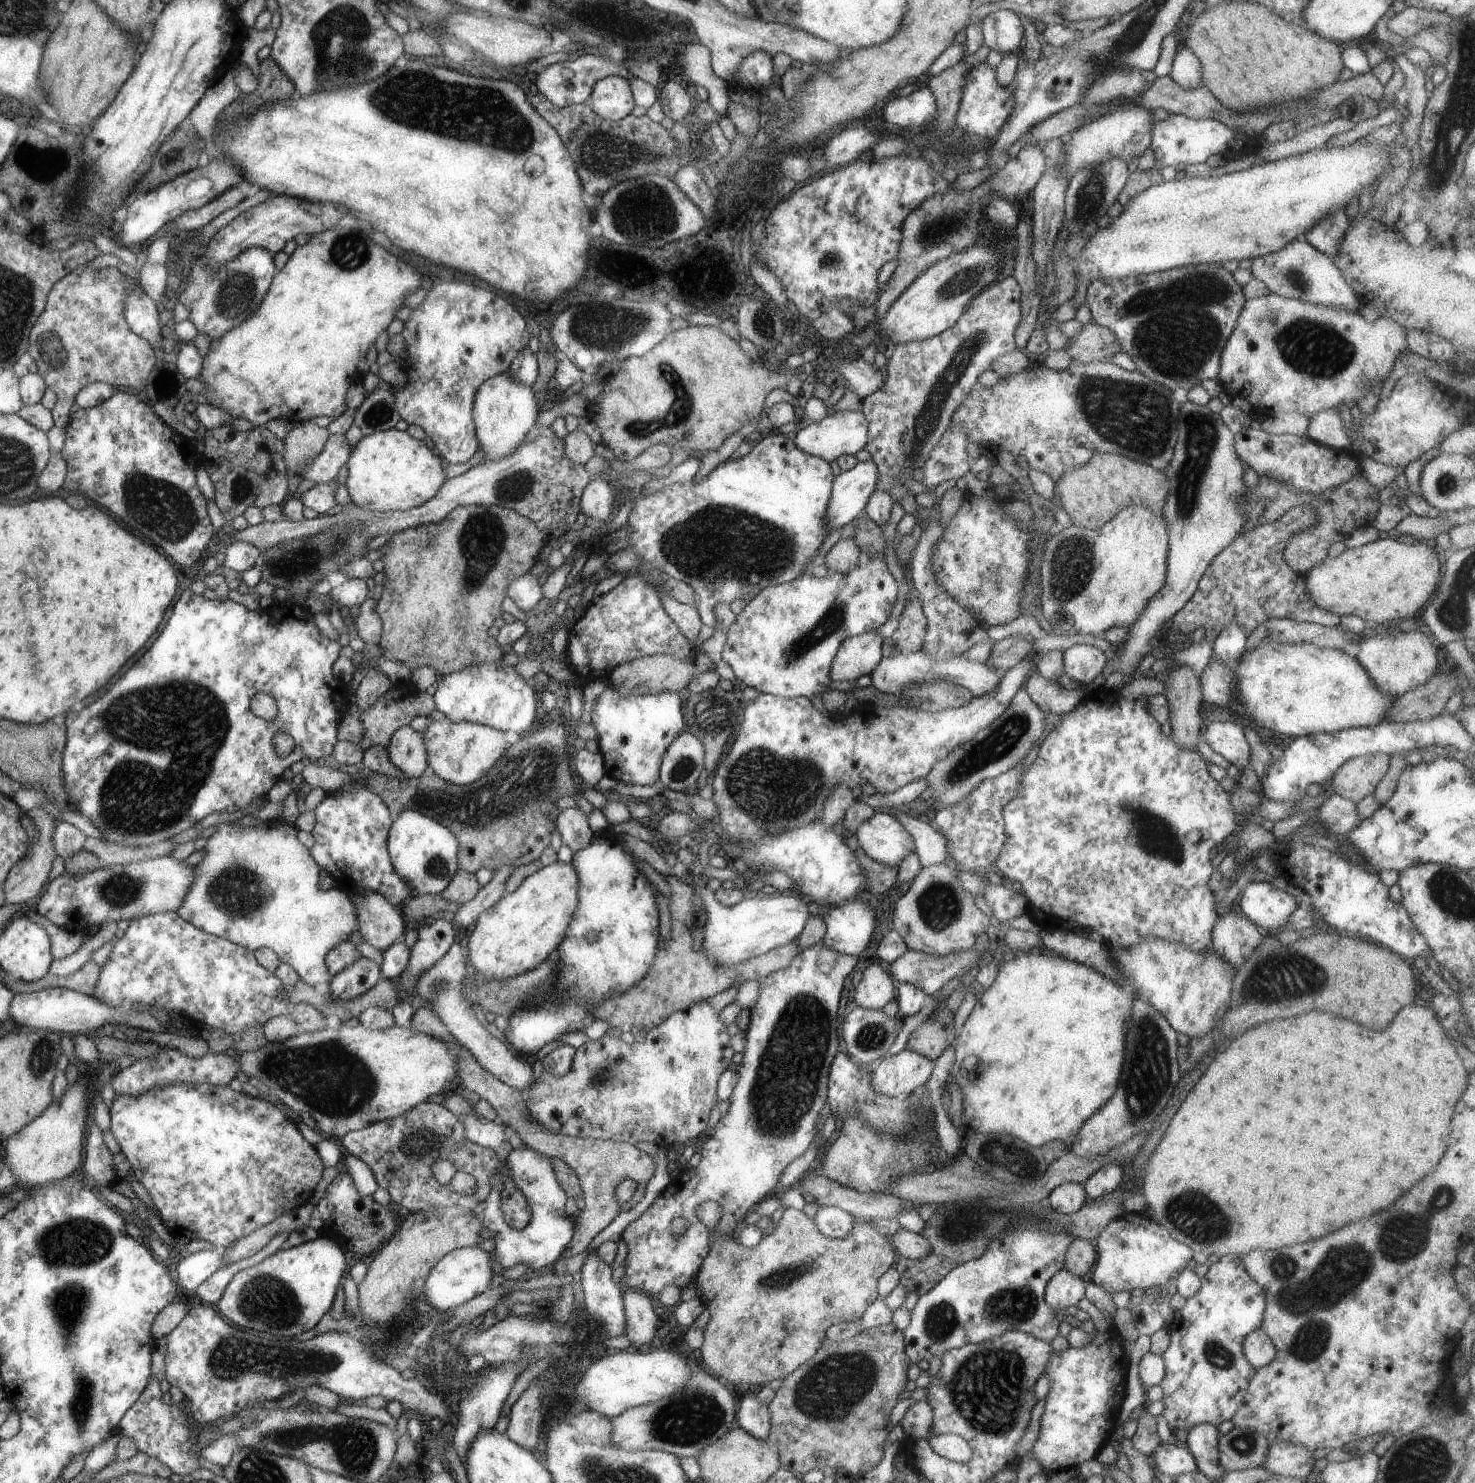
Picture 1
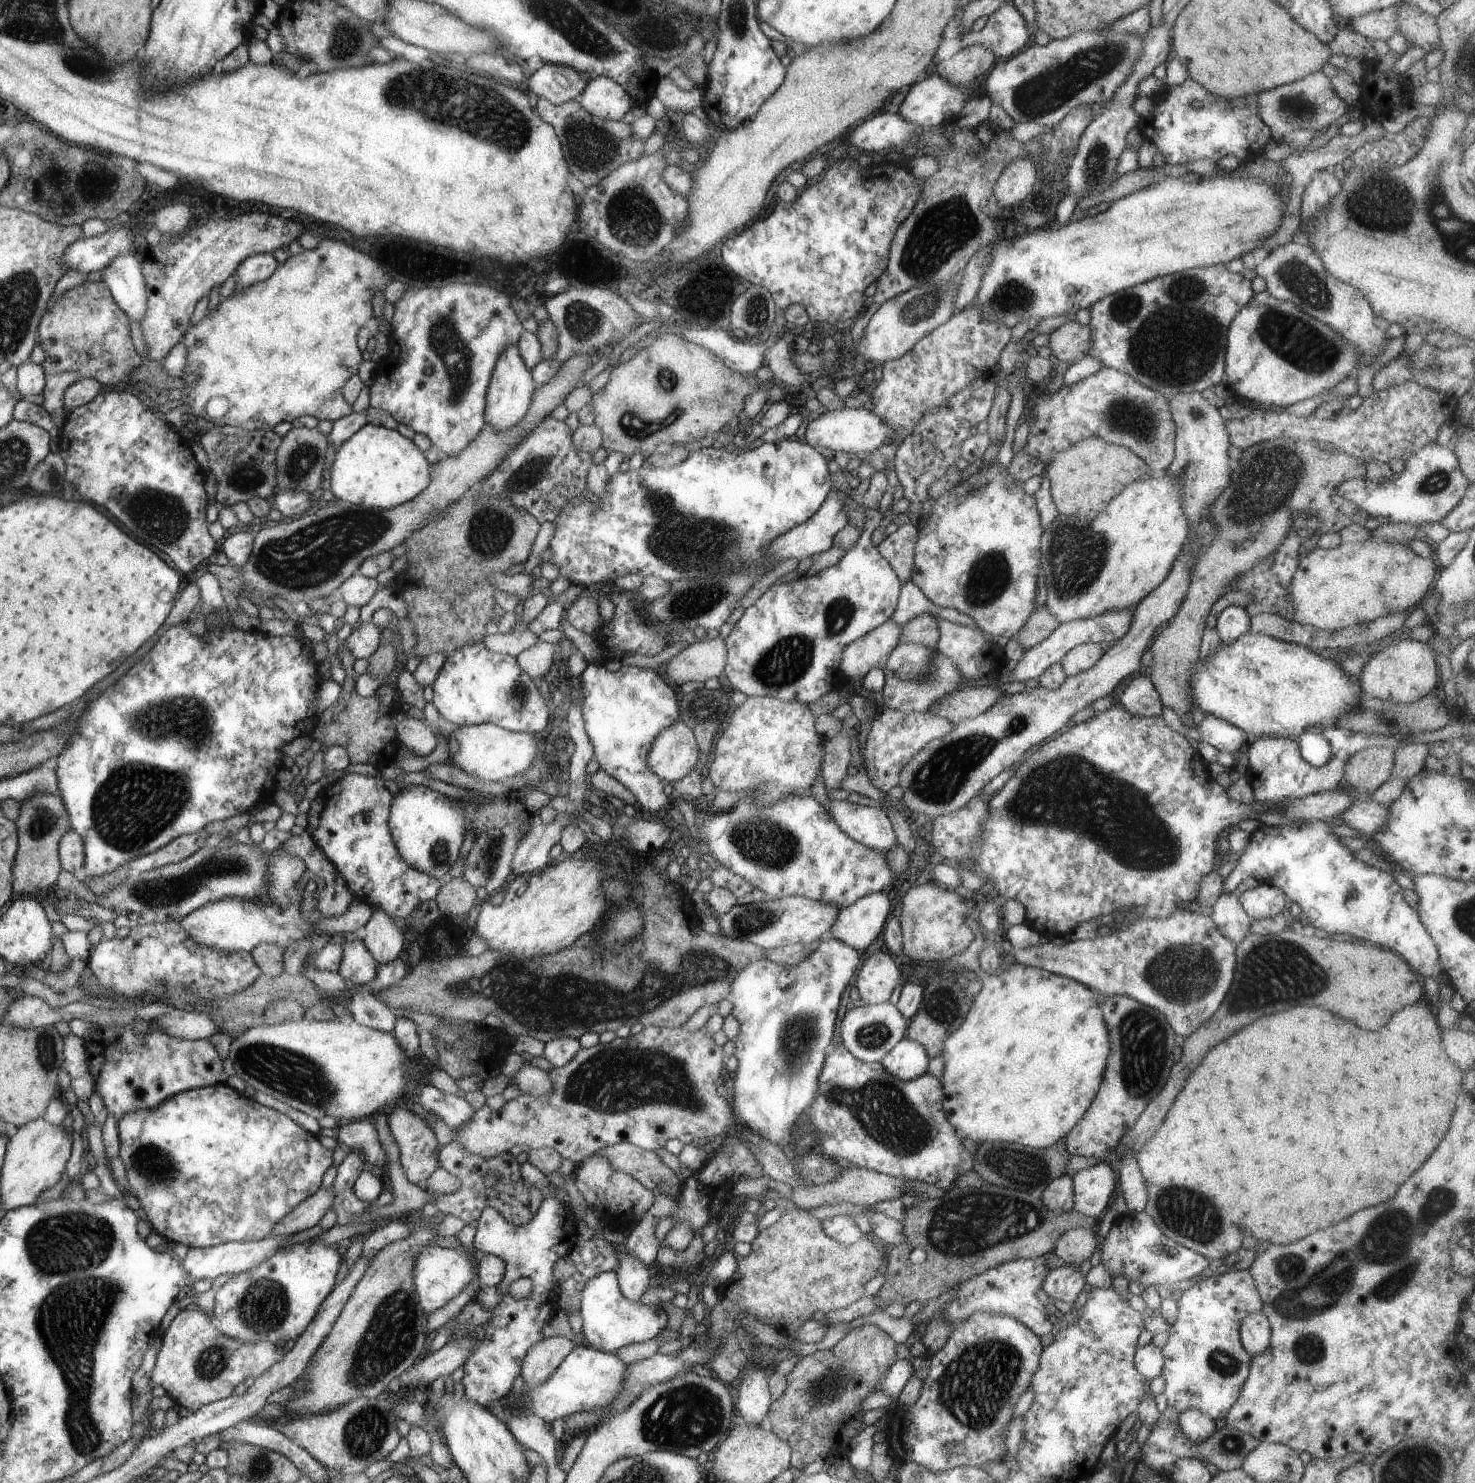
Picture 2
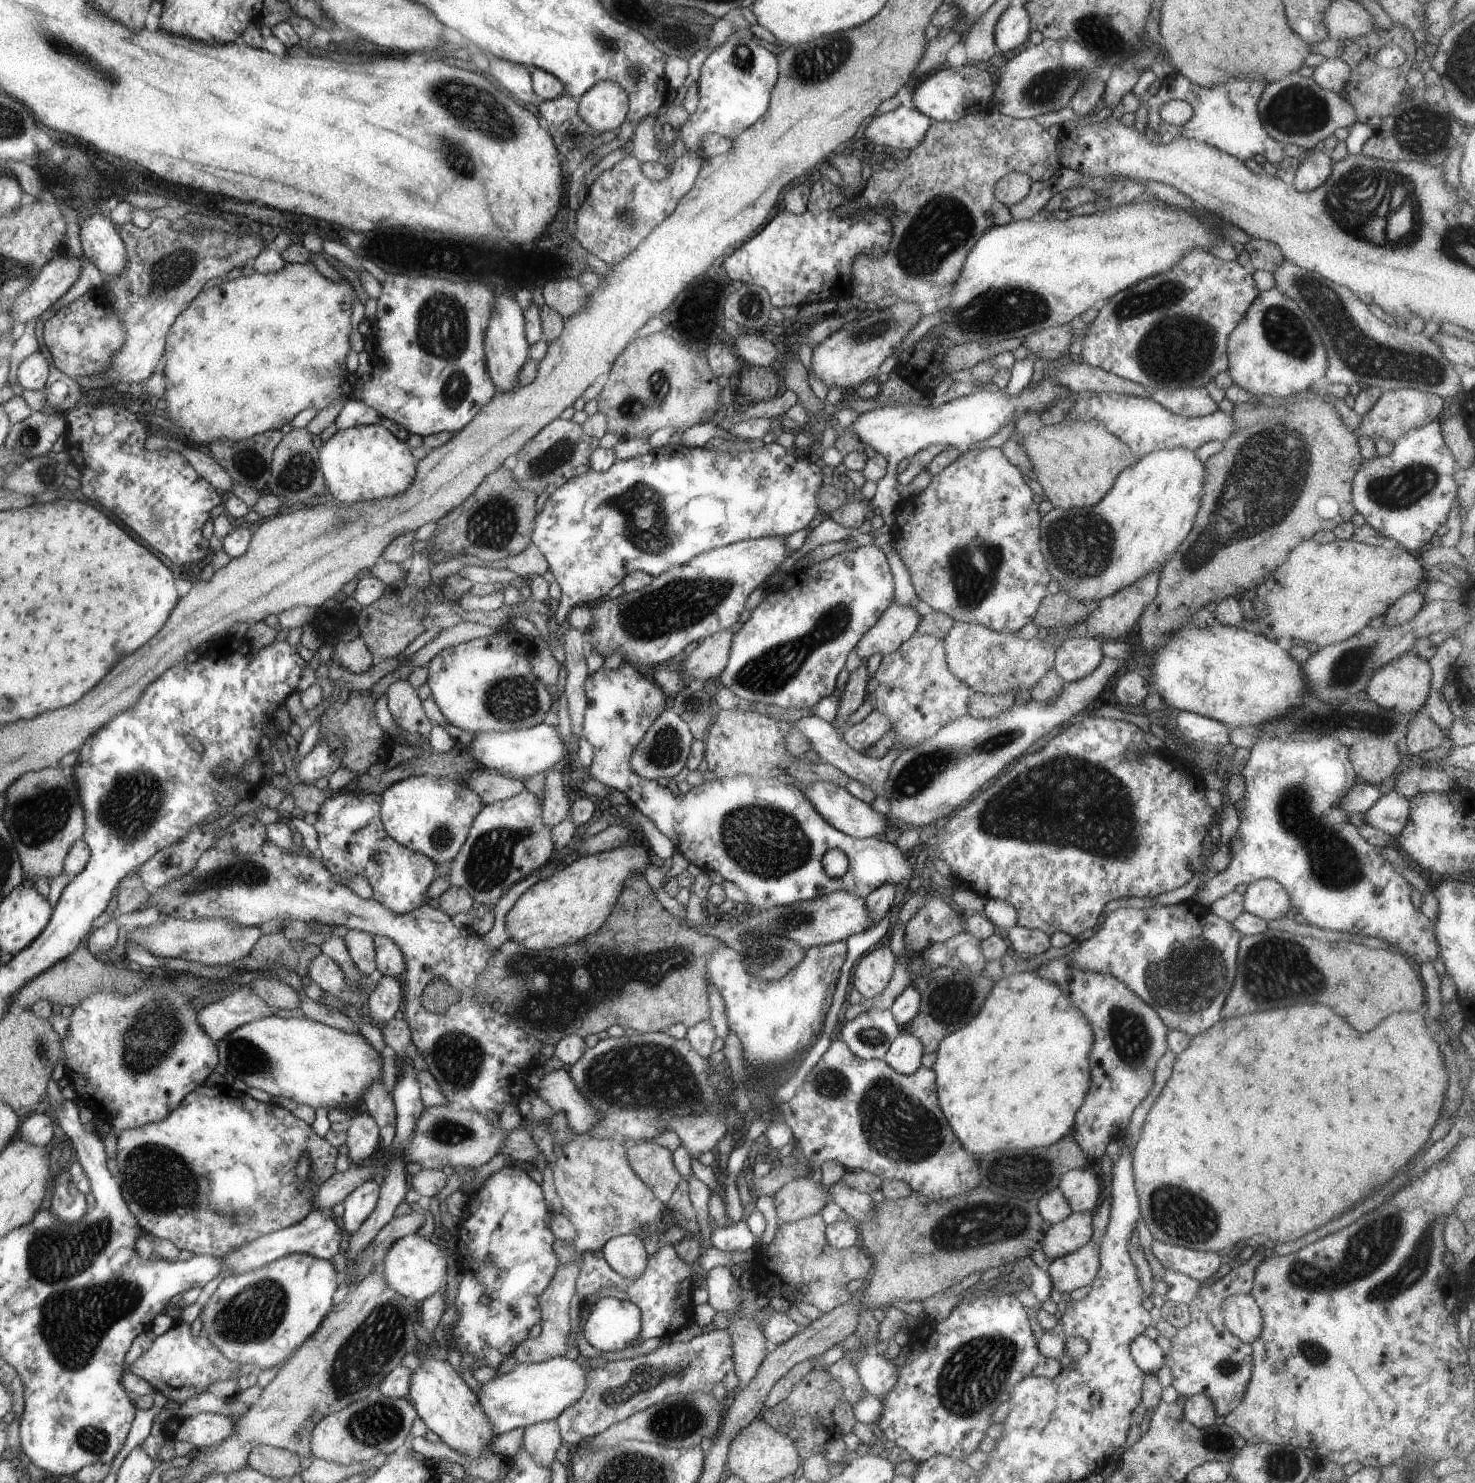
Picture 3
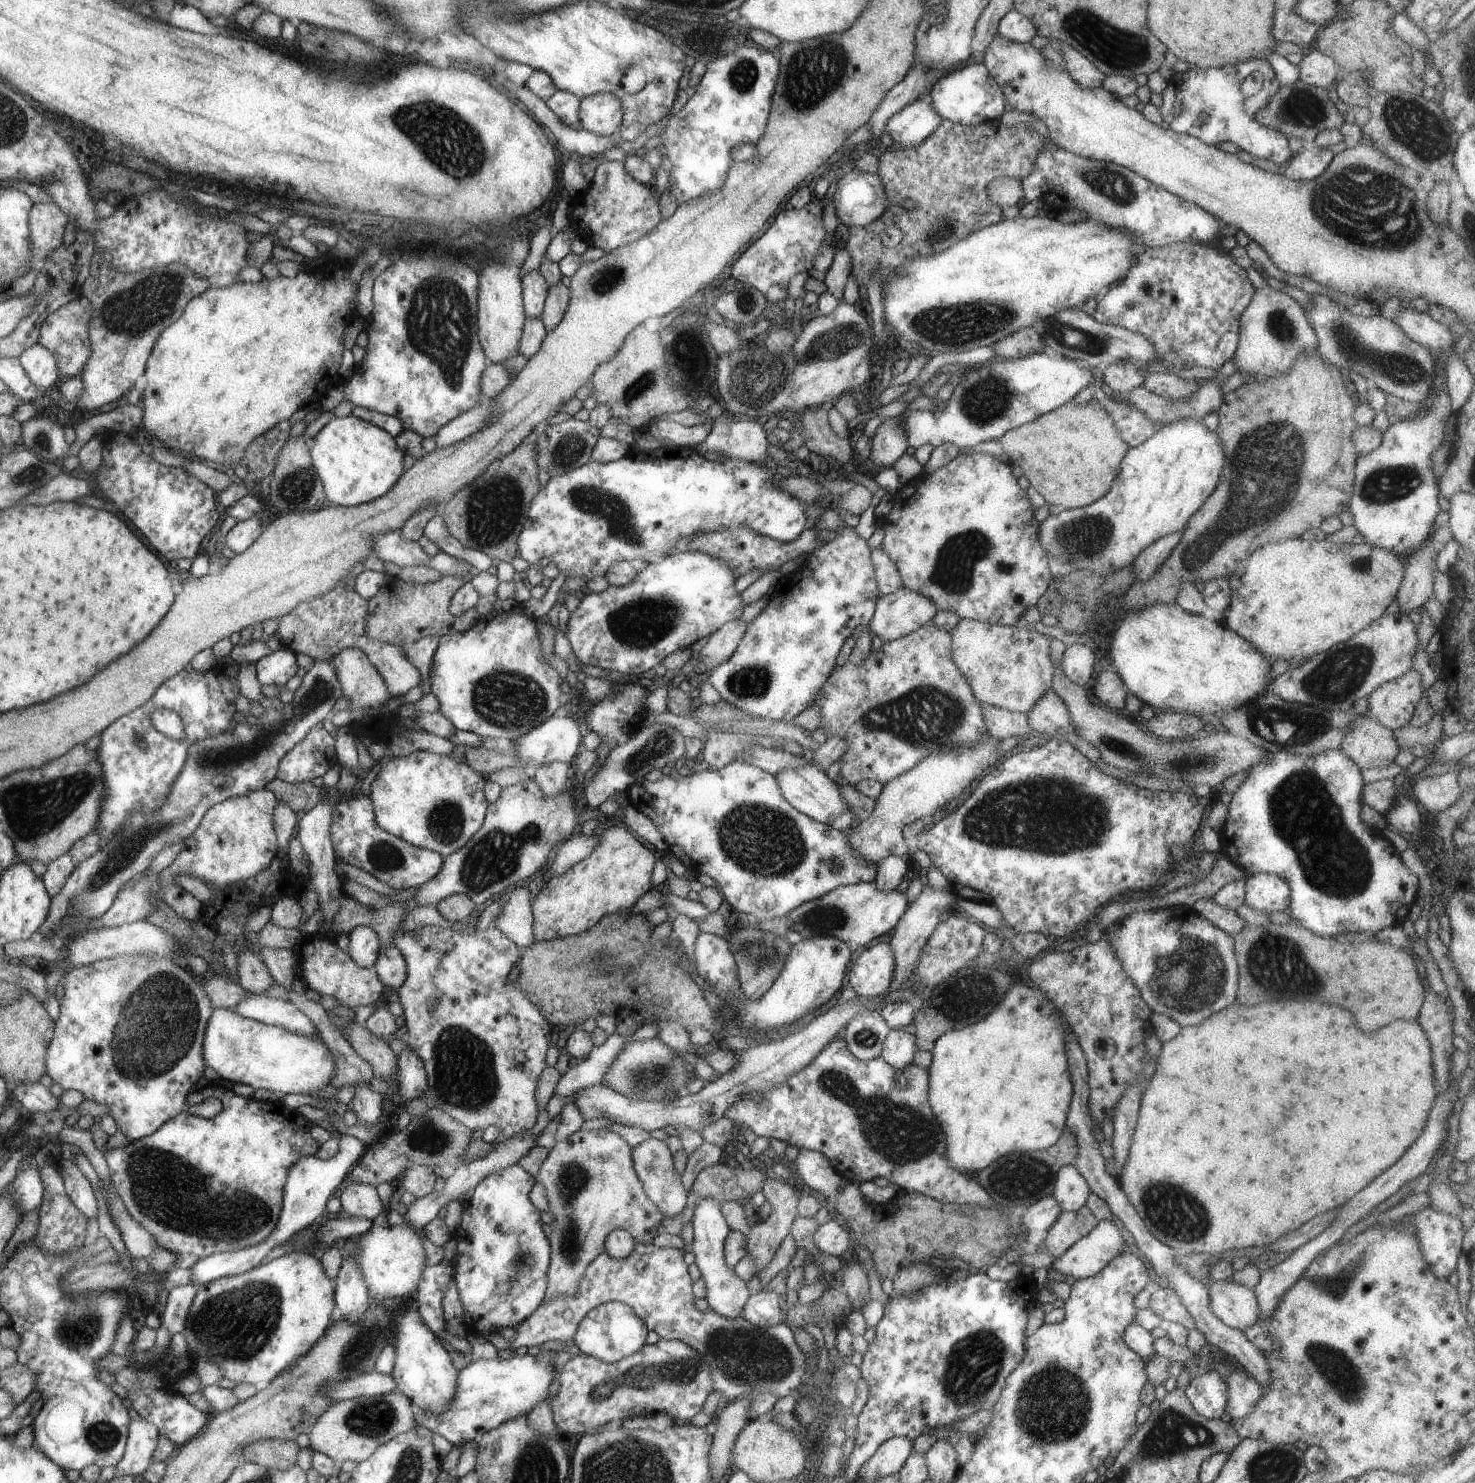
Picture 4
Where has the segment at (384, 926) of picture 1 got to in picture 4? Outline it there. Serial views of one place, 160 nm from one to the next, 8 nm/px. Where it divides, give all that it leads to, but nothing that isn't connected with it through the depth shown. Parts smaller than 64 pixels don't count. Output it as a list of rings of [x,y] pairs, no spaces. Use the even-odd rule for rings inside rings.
[[[396,946],[382,948],[379,952],[377,963],[373,967],[377,973],[378,980],[387,990],[398,990],[408,979],[408,966],[405,957]]]

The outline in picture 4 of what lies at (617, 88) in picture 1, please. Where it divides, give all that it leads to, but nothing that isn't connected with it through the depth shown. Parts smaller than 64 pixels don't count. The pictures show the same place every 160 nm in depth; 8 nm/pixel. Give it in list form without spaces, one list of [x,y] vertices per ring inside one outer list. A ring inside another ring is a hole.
[[[594,93],[581,99],[581,123],[591,133],[603,137],[616,135],[624,122],[624,114],[624,105],[612,93]]]

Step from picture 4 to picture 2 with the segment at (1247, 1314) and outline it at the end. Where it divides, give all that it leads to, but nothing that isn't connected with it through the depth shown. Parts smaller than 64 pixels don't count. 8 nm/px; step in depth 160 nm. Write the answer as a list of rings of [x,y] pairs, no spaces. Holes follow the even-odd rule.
[[[1262,1310],[1251,1312],[1242,1322],[1241,1343],[1251,1357],[1266,1352],[1271,1343],[1271,1324]]]

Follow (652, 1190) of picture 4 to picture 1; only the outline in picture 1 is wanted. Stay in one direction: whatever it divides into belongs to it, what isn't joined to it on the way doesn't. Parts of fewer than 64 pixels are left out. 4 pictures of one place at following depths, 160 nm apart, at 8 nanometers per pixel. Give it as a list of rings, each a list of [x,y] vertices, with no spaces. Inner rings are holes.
[[[422,1005],[416,1007],[412,1018],[410,1019],[410,1028],[417,1031],[432,1033],[434,1036],[442,1037],[451,1044],[453,1049],[459,1054],[458,1070],[461,1076],[463,1086],[476,1092],[482,1100],[490,1103],[496,1110],[498,1120],[504,1124],[510,1133],[515,1133],[523,1140],[527,1147],[536,1149],[538,1152],[549,1156],[551,1159],[557,1159],[566,1163],[579,1178],[583,1190],[585,1202],[584,1211],[579,1214],[574,1227],[574,1240],[572,1246],[566,1252],[559,1256],[558,1264],[550,1263],[541,1269],[533,1269],[519,1278],[520,1282],[529,1281],[530,1278],[538,1277],[544,1270],[553,1270],[565,1262],[566,1257],[572,1257],[580,1254],[588,1248],[588,1245],[606,1226],[619,1214],[618,1202],[610,1201],[615,1194],[615,1188],[626,1179],[632,1179],[638,1183],[647,1184],[650,1178],[654,1176],[656,1163],[654,1158],[645,1152],[642,1152],[635,1145],[627,1142],[618,1142],[613,1140],[591,1139],[586,1137],[569,1137],[545,1129],[540,1123],[537,1123],[530,1112],[529,1106],[524,1098],[524,1093],[518,1089],[503,1083],[498,1077],[492,1076],[485,1068],[482,1068],[480,1062],[466,1047],[462,1047],[457,1038],[448,1032],[445,1024],[432,1012],[432,1009]]]

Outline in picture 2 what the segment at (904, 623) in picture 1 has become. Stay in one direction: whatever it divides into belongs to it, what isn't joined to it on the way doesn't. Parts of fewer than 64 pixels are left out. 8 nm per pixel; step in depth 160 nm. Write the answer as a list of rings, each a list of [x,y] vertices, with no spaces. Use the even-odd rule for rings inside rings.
[[[920,613],[902,626],[900,643],[916,643],[931,651],[935,649],[940,636],[939,621],[936,617],[930,613]]]

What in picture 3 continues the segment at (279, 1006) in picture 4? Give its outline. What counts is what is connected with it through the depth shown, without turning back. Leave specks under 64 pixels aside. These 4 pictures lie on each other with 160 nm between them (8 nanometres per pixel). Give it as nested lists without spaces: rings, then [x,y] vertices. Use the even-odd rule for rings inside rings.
[[[249,985],[234,990],[228,997],[213,1002],[198,1012],[198,1024],[213,1040],[222,1040],[230,1032],[260,1018],[274,1016],[274,1006],[266,1004]]]

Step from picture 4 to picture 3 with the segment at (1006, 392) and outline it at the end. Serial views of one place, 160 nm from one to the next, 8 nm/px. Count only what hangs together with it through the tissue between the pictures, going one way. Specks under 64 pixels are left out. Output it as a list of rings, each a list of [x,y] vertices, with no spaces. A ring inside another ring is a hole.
[[[1048,376],[1037,383],[1028,384],[1020,394],[1006,396],[1004,390],[983,388],[975,394],[954,398],[946,404],[927,408],[908,404],[908,406],[884,406],[874,408],[858,416],[858,420],[850,426],[856,432],[860,442],[870,446],[877,453],[886,456],[888,470],[894,470],[902,460],[910,459],[922,449],[930,446],[953,447],[959,452],[966,451],[972,444],[987,440],[997,434],[1002,427],[1012,421],[1016,423],[1026,413],[1041,414],[1050,408],[1054,400],[1058,400],[1067,390],[1052,382]]]

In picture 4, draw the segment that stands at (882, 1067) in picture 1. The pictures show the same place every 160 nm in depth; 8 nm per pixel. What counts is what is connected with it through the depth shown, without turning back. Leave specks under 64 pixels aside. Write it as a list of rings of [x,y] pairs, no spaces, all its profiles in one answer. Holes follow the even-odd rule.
[[[892,1029],[886,1037],[881,1057],[896,1070],[904,1070],[913,1064],[917,1038],[910,1029]]]

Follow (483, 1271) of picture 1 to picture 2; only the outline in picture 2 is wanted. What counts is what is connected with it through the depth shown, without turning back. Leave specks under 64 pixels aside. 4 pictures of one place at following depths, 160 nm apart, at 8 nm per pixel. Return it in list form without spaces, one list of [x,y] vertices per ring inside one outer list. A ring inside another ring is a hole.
[[[430,1244],[417,1257],[414,1274],[416,1291],[422,1297],[422,1308],[431,1314],[458,1296],[462,1290],[466,1290],[468,1284],[476,1278],[476,1274],[479,1274],[479,1270],[474,1266],[466,1250],[448,1250],[448,1248]]]

